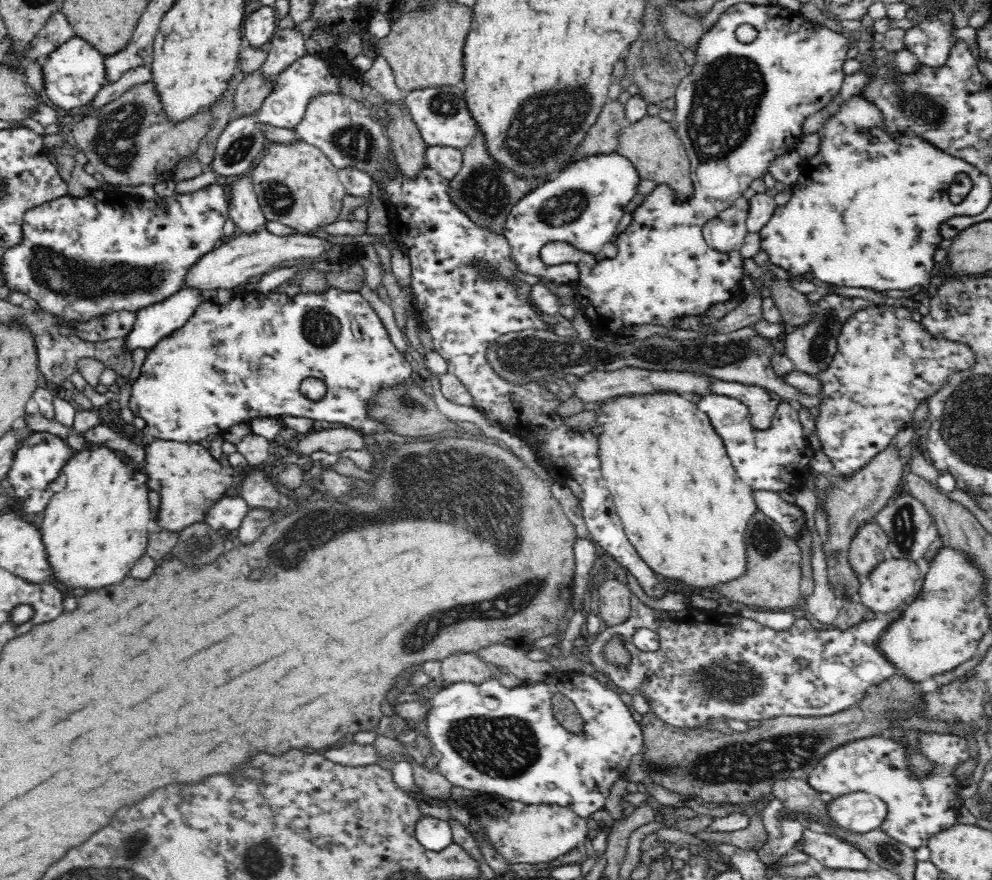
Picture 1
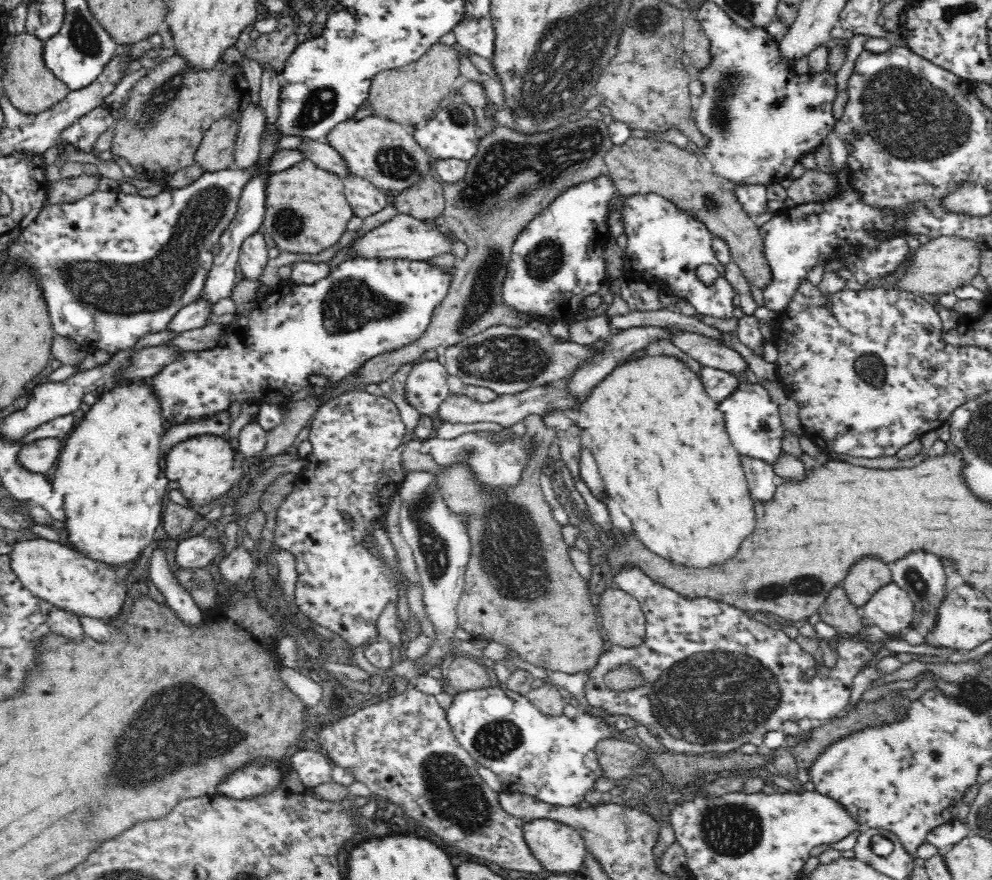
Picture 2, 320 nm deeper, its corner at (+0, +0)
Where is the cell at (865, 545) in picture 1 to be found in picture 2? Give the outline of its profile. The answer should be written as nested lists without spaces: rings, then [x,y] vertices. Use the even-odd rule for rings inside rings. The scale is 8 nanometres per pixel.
[[[862,556],[852,564],[848,570],[848,576],[844,580],[846,594],[854,605],[862,606],[870,600],[871,594],[890,582],[890,568],[886,562],[874,558],[874,556]]]

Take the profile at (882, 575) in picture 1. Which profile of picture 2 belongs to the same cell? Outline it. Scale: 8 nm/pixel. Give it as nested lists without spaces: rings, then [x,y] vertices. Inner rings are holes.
[[[890,582],[871,594],[861,607],[862,617],[888,633],[899,633],[913,617],[914,603],[909,594],[896,582]]]

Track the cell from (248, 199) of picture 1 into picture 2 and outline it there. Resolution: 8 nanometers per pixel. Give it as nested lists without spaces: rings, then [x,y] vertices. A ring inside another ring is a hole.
[[[254,231],[243,238],[238,262],[244,278],[258,280],[262,276],[269,260],[268,249],[270,246],[269,239],[259,231]]]

